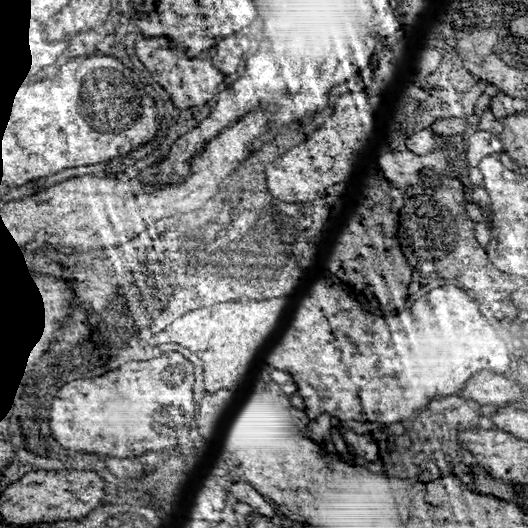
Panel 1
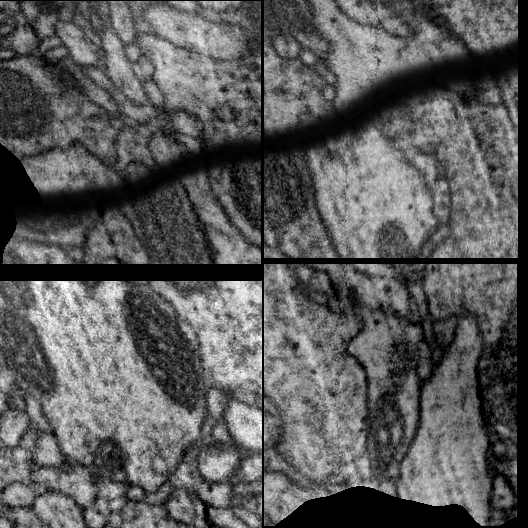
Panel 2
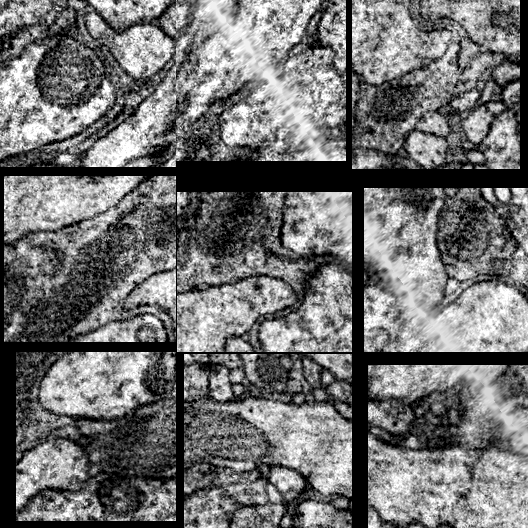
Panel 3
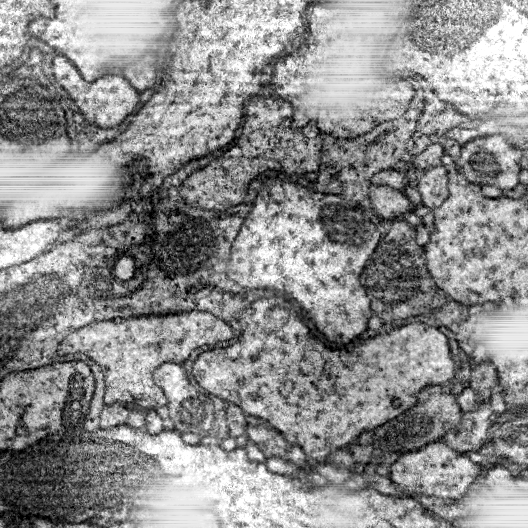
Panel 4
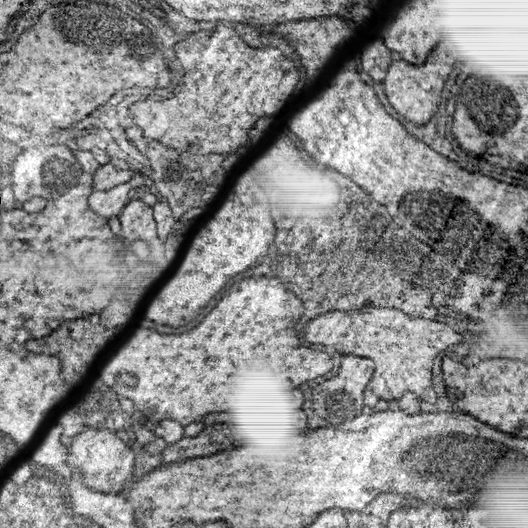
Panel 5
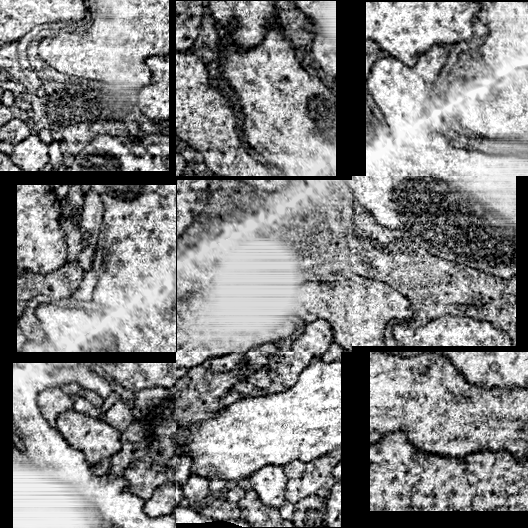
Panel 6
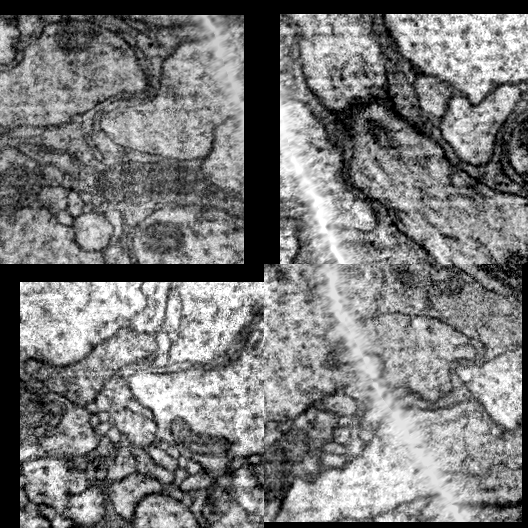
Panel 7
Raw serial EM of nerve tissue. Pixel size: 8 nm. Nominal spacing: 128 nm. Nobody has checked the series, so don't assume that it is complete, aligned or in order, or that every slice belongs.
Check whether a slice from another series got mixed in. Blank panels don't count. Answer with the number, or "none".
2

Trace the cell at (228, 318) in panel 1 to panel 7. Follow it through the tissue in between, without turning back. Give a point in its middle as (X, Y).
(420, 349)

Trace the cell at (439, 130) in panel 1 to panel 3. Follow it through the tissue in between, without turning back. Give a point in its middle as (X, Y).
(461, 103)

